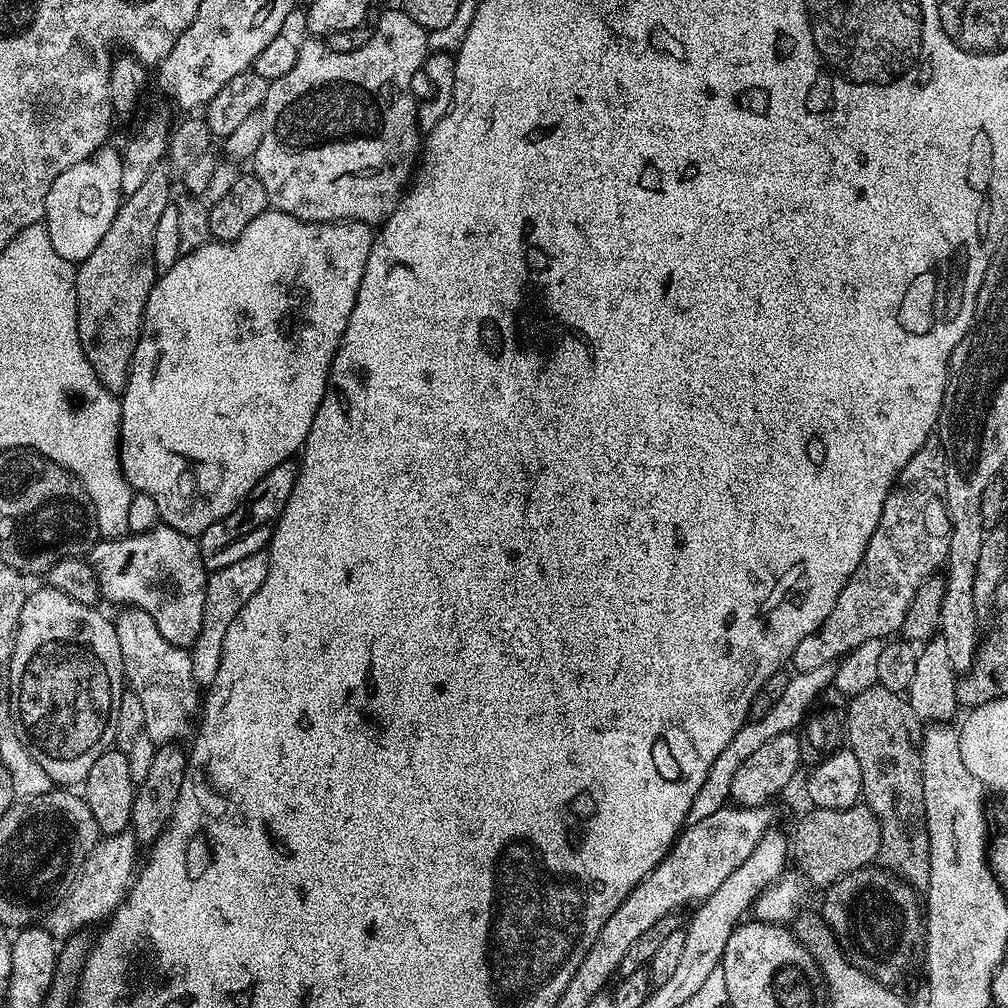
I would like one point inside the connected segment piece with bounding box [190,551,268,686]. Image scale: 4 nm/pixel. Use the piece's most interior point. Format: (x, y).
(228, 589)

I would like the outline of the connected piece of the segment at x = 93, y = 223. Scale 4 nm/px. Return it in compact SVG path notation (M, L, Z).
M111 146L98 149L90 158L70 166L70 170L62 170L62 174L54 178L50 194L46 194L42 221L45 230L49 232L54 254L62 254L62 258L74 266L90 258L94 246L98 246L106 230L110 230L114 214L118 214L122 199L121 188L122 158L120 152Z

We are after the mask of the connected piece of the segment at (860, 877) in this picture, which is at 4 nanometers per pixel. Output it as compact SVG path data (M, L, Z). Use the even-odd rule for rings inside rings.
M869 866L838 878L838 882L828 885L823 896L822 919L848 961L878 982L899 985L912 963L917 963L924 943L926 912L921 897L916 897L917 889L883 866Z

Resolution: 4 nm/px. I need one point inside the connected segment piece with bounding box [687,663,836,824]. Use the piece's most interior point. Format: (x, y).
(802, 688)

